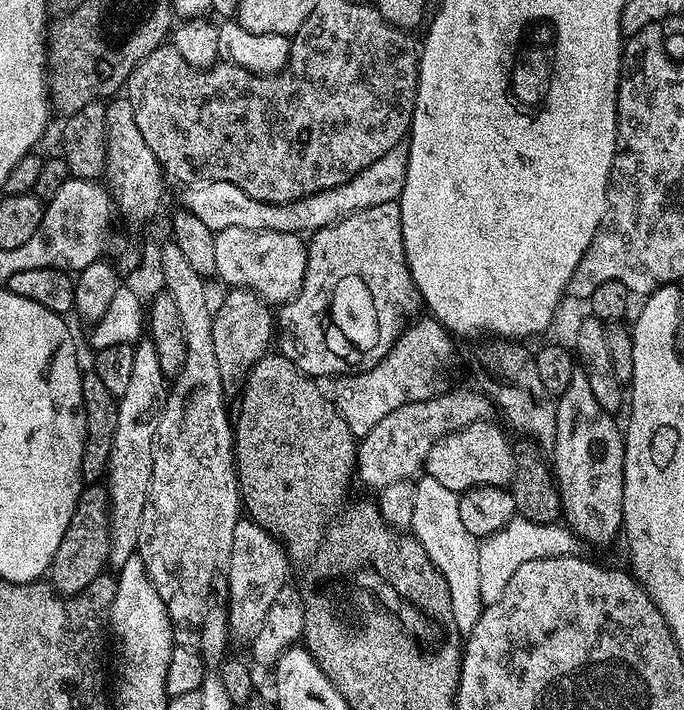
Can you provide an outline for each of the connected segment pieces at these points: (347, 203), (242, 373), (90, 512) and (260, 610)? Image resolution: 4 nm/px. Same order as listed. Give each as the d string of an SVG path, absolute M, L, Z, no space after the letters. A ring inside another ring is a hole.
M404 146L391 148L378 162L363 168L360 173L347 184L339 184L326 192L317 192L303 200L290 204L267 204L261 200L250 198L238 186L230 182L209 180L195 185L196 188L188 196L187 211L196 216L214 233L231 228L245 228L259 232L294 232L311 234L319 228L325 228L351 212L361 212L370 206L382 206L382 202L397 202L402 194L402 186L406 186L406 166L408 165L408 149Z
M233 287L224 301L214 308L214 354L218 354L218 370L222 374L225 393L239 393L249 372L263 356L269 355L274 344L274 312L268 301L249 288Z
M103 483L81 487L78 506L74 506L74 518L70 518L70 526L66 526L66 534L62 534L58 554L54 554L52 559L52 587L64 597L71 597L86 590L109 567L109 554L108 489Z
M241 518L234 526L234 546L228 559L229 604L226 604L226 620L232 623L232 632L244 642L262 630L266 622L266 614L270 614L270 606L274 606L274 598L285 591L284 583L288 580L288 564L290 557L283 544L272 536L262 525L251 518Z

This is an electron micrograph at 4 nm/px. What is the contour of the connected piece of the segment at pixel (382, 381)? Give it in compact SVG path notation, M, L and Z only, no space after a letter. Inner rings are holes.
M431 318L419 320L405 327L396 345L370 370L343 377L337 383L340 385L334 395L336 409L357 438L370 434L370 430L390 414L390 410L449 391L452 367L456 364L453 337L438 321Z

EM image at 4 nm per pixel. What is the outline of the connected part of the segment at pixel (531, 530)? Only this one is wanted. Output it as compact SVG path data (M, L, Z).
M522 515L513 516L502 530L483 537L479 541L478 575L480 575L482 602L490 605L502 598L510 577L518 566L525 562L534 562L534 558L550 558L551 556L584 556L586 545L580 537L571 532L563 523L543 524L528 520Z

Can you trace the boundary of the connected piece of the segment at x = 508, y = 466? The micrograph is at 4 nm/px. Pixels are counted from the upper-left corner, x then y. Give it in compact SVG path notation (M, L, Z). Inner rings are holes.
M485 418L438 438L438 442L430 446L430 454L424 460L423 471L426 475L458 494L483 484L499 488L511 485L518 456L517 453L512 453L512 444L508 441L509 433L499 423L496 425L491 424L492 422Z

